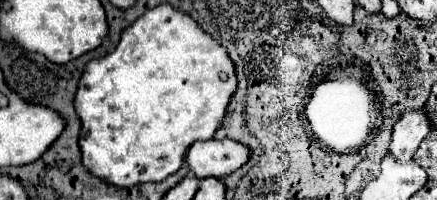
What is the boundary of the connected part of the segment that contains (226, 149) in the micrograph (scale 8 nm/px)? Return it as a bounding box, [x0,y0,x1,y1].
[186,138,250,178]

